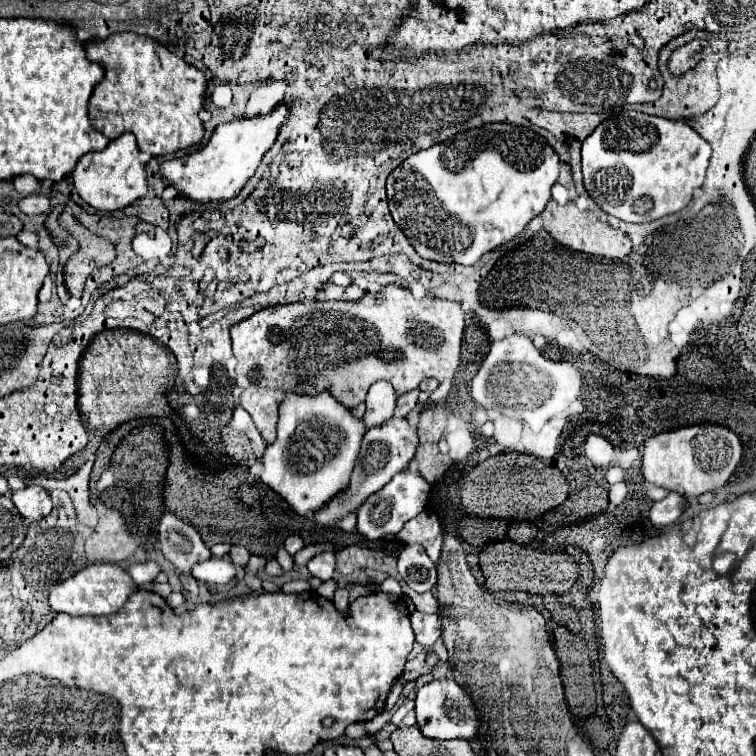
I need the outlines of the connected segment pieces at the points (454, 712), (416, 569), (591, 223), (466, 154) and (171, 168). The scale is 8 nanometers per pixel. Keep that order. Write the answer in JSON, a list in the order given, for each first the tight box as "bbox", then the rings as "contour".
[{"bbox":[415,677,481,741],"contour":[[[451,677],[435,679],[427,685],[423,685],[417,691],[415,711],[417,711],[417,725],[421,727],[421,733],[429,739],[467,739],[467,741],[477,739],[481,715],[473,703],[473,699],[467,695],[465,687],[459,685]]]},{"bbox":[399,545,435,593],"contour":[[[407,545],[399,553],[399,575],[417,593],[431,591],[435,587],[435,565],[421,545]]]},{"bbox":[541,209,631,257],"contour":[[[545,209],[541,213],[543,229],[563,247],[573,251],[595,251],[595,257],[627,257],[631,253],[631,241],[625,233],[599,221],[589,211],[579,209]]]},{"bbox":[387,123,559,265],"contour":[[[487,123],[483,127],[457,133],[447,143],[433,145],[405,159],[387,177],[387,201],[393,221],[423,259],[475,265],[485,253],[509,243],[545,209],[557,177],[559,157],[541,135],[525,127]]]},{"bbox":[159,107,289,203],"contour":[[[277,107],[269,115],[261,115],[253,119],[235,119],[235,121],[223,123],[213,131],[209,143],[201,151],[165,161],[159,167],[159,173],[185,199],[199,201],[199,203],[229,201],[255,175],[265,151],[269,151],[269,147],[275,143],[277,131],[285,123],[287,115],[289,115],[287,107]]]}]

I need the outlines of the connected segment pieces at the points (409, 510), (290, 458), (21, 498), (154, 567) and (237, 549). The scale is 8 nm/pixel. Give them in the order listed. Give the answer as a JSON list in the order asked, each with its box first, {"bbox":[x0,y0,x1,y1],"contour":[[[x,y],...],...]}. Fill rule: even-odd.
[{"bbox":[357,471,431,541],"contour":[[[411,471],[397,473],[379,493],[369,497],[369,501],[365,501],[359,507],[357,531],[363,537],[367,537],[369,541],[377,541],[387,535],[395,535],[397,531],[403,529],[405,521],[413,519],[417,513],[421,513],[425,509],[425,503],[429,499],[429,491],[431,491],[431,485],[425,483],[425,479],[419,473],[411,473]]]},{"bbox":[261,393,365,515],"contour":[[[291,393],[279,409],[277,439],[267,447],[261,459],[261,481],[281,495],[295,513],[307,515],[349,485],[349,473],[357,461],[363,435],[365,423],[355,419],[349,409],[341,409],[329,393],[317,397]]]},{"bbox":[13,485,51,521],"contour":[[[27,485],[13,493],[13,503],[27,521],[39,521],[51,513],[51,497],[39,485]]]},{"bbox":[127,561,159,585],"contour":[[[147,561],[147,563],[133,563],[129,565],[127,573],[133,577],[133,581],[137,581],[137,585],[143,585],[143,583],[149,583],[151,579],[157,577],[159,573],[159,565],[155,561]]]},{"bbox":[229,545,249,565],"contour":[[[233,545],[231,547],[231,551],[229,551],[229,557],[231,557],[231,561],[235,563],[235,565],[247,565],[247,561],[249,561],[249,551],[243,547],[243,545]]]}]

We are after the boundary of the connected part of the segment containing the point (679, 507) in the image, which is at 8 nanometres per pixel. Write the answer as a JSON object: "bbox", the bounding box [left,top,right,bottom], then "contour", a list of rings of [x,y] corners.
{"bbox":[649,493,685,527],"contour":[[[669,493],[665,499],[653,503],[649,511],[649,521],[655,527],[667,527],[675,523],[683,513],[683,503],[685,503],[685,497],[681,497],[679,493]]]}

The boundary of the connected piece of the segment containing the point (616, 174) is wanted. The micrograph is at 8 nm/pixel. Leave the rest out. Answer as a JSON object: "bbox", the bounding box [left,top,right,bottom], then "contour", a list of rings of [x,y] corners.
{"bbox":[583,111,711,223],"contour":[[[625,111],[601,121],[583,141],[583,185],[605,213],[629,223],[647,223],[689,205],[693,191],[705,181],[709,157],[711,145],[687,123]]]}

